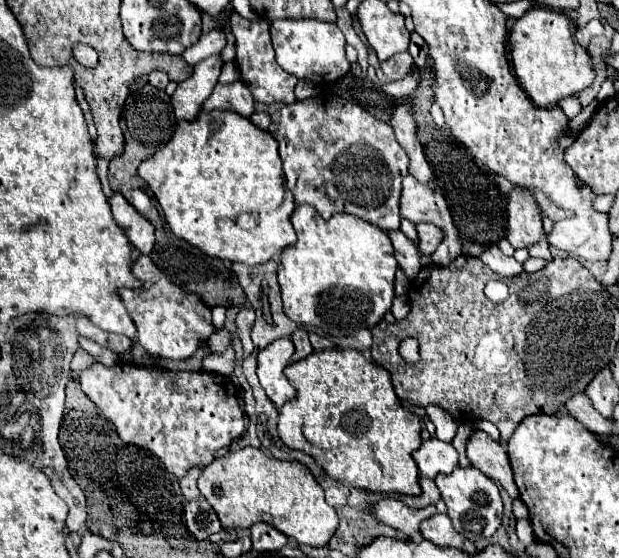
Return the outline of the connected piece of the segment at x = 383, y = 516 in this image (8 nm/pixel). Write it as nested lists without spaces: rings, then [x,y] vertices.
[[[383,498],[379,504],[371,510],[371,514],[381,520],[383,524],[403,532],[407,538],[419,532],[419,526],[423,520],[431,518],[437,514],[437,506],[427,506],[427,508],[409,508],[401,500],[395,498]]]

